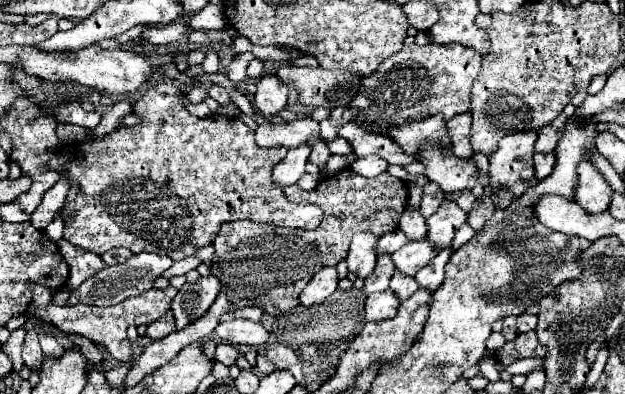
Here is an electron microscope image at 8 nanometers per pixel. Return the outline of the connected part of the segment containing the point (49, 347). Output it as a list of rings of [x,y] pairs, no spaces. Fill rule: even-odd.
[[[42,332],[38,337],[41,349],[45,355],[51,355],[56,358],[63,355],[64,348],[51,332]]]

